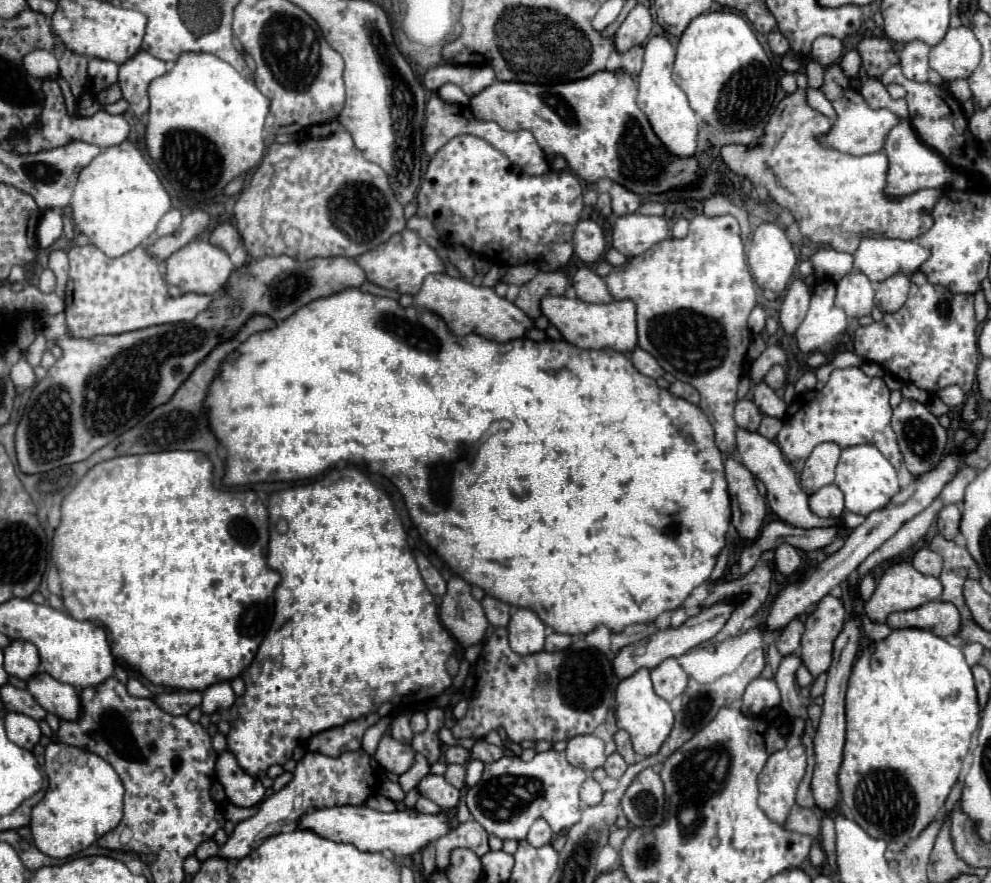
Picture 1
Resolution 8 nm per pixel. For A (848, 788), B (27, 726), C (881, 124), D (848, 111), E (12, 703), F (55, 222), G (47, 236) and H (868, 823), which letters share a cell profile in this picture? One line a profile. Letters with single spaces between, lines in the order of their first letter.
A H
B
C D
E
F G

